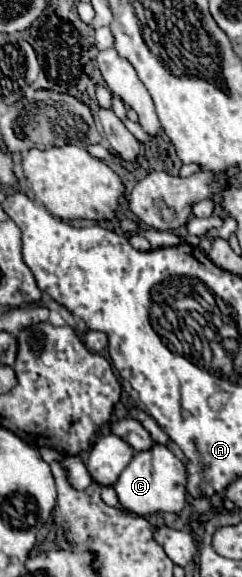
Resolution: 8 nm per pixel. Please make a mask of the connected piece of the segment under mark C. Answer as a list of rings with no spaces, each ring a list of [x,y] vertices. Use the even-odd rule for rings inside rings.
[[[154,444],[148,450],[140,450],[134,454],[128,468],[120,474],[114,484],[120,504],[134,514],[146,516],[154,512],[178,512],[186,500],[186,468],[180,458],[164,444]]]

